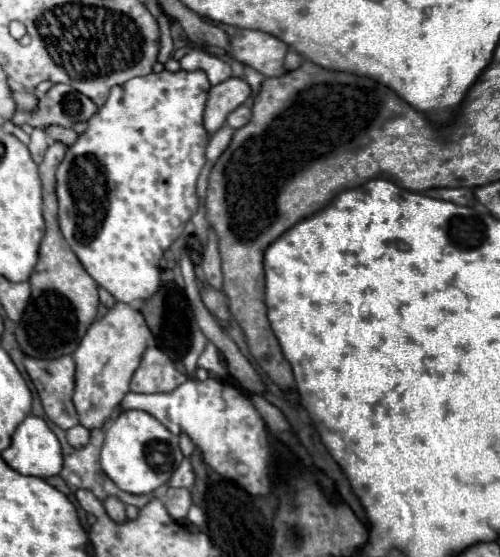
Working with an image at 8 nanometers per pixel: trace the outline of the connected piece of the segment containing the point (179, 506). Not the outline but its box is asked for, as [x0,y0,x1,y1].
[164,487,192,521]

